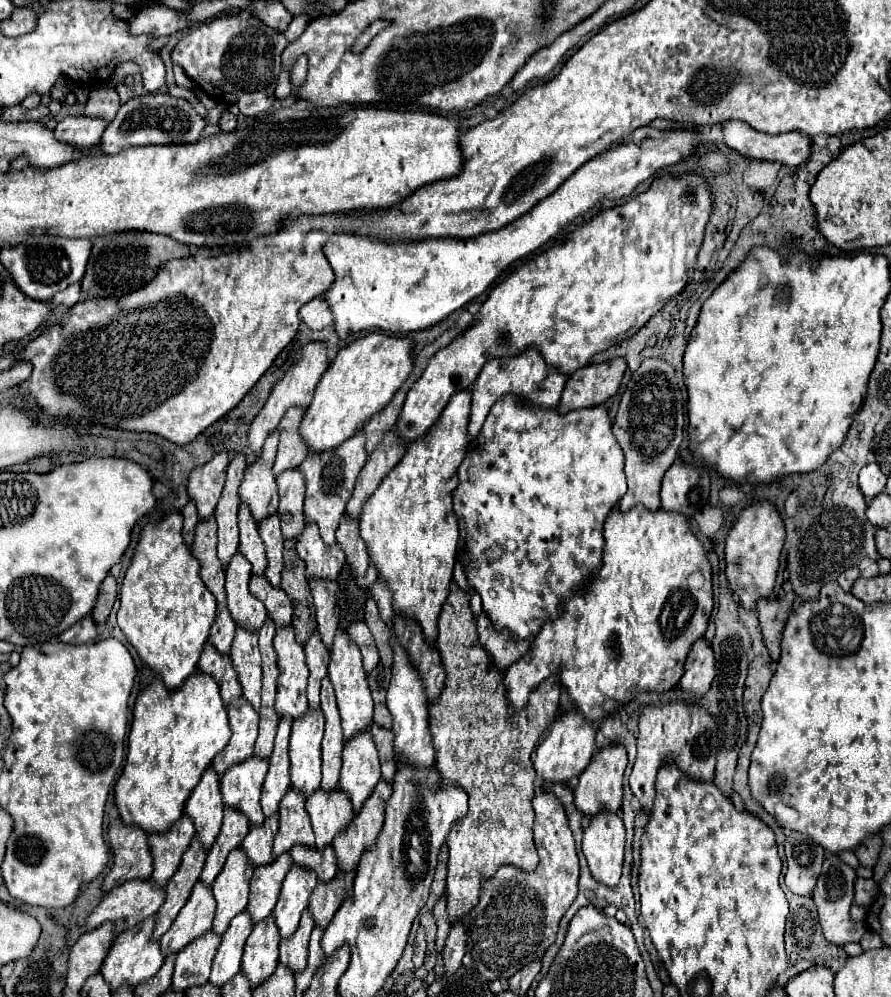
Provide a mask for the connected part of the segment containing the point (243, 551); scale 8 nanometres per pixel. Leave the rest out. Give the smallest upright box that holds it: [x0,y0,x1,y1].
[238,505,266,575]

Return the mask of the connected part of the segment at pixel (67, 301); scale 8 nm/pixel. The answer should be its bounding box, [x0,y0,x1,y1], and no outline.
[52,283,82,307]

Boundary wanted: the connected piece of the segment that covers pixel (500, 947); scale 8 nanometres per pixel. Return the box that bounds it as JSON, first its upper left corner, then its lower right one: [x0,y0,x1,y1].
[464,793,578,981]

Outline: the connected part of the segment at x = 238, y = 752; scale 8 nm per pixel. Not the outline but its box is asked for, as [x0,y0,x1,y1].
[212,697,258,779]

